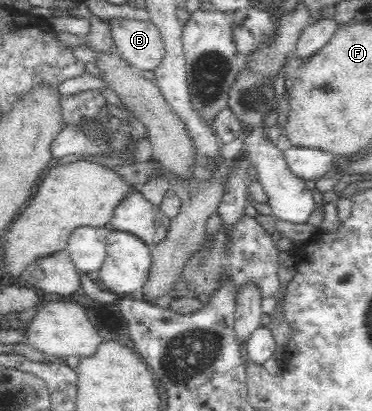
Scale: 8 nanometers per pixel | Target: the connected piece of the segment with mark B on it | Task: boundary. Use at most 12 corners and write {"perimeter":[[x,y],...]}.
{"perimeter":[[151,21],[110,25],[114,45],[138,71],[163,64],[167,48]]}

